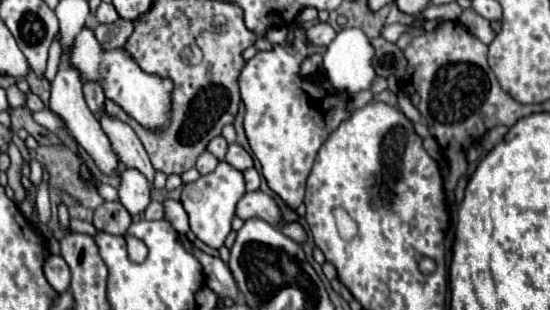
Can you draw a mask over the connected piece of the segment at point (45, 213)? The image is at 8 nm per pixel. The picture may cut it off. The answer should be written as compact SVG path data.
M43 170L43 179L37 188L36 193L36 209L39 219L42 223L47 224L51 217L51 203L48 185L49 174Z

